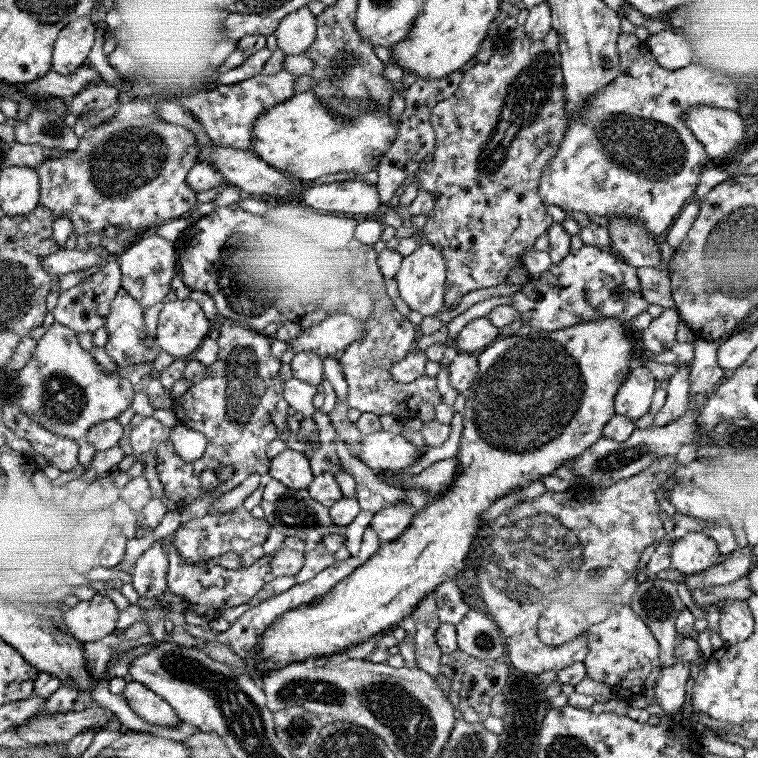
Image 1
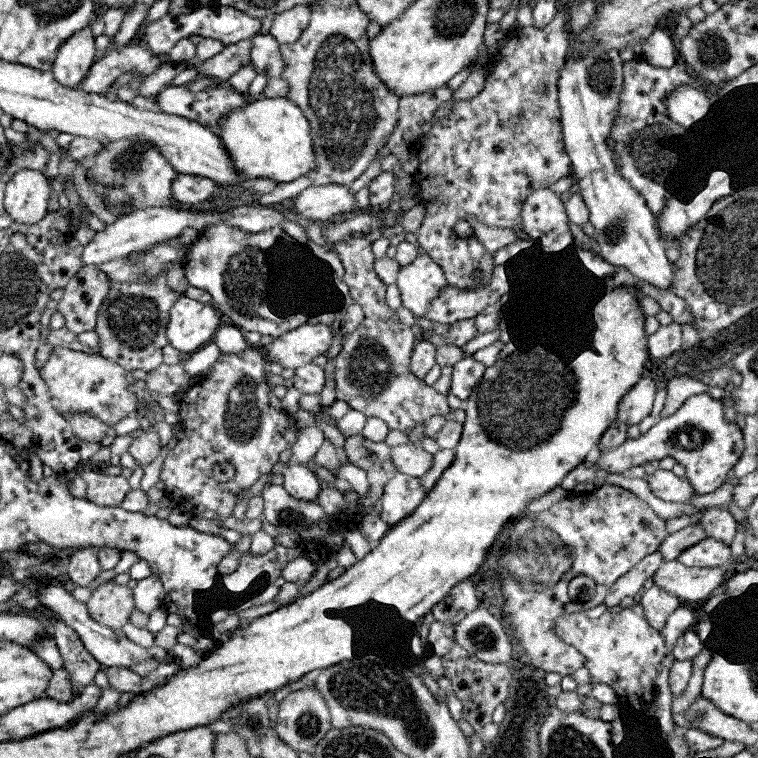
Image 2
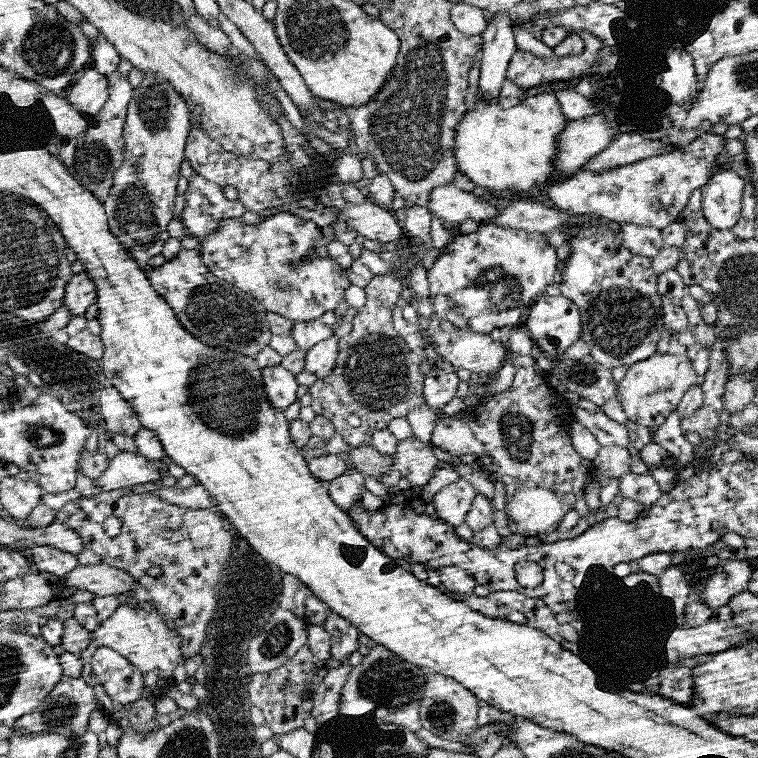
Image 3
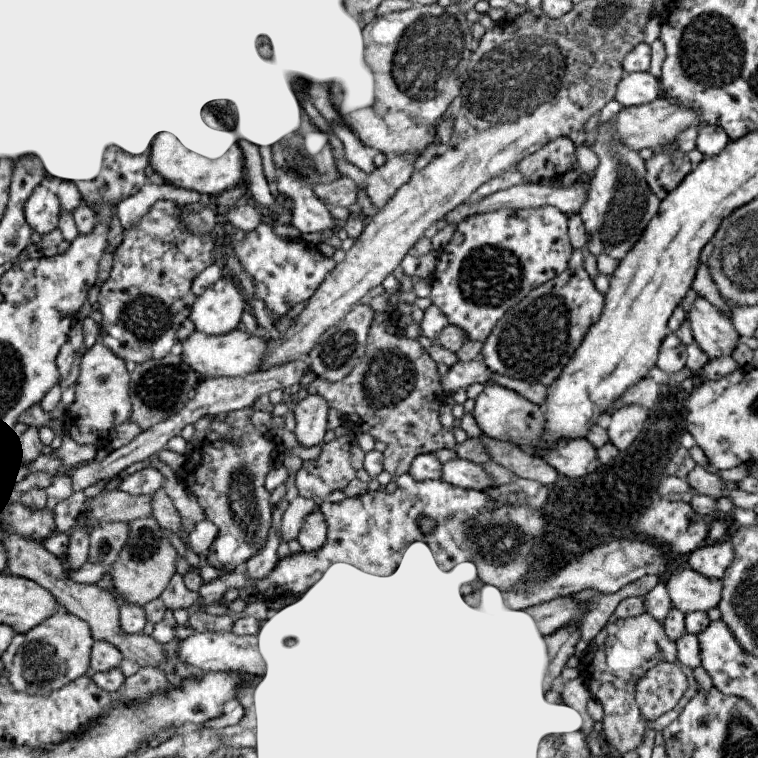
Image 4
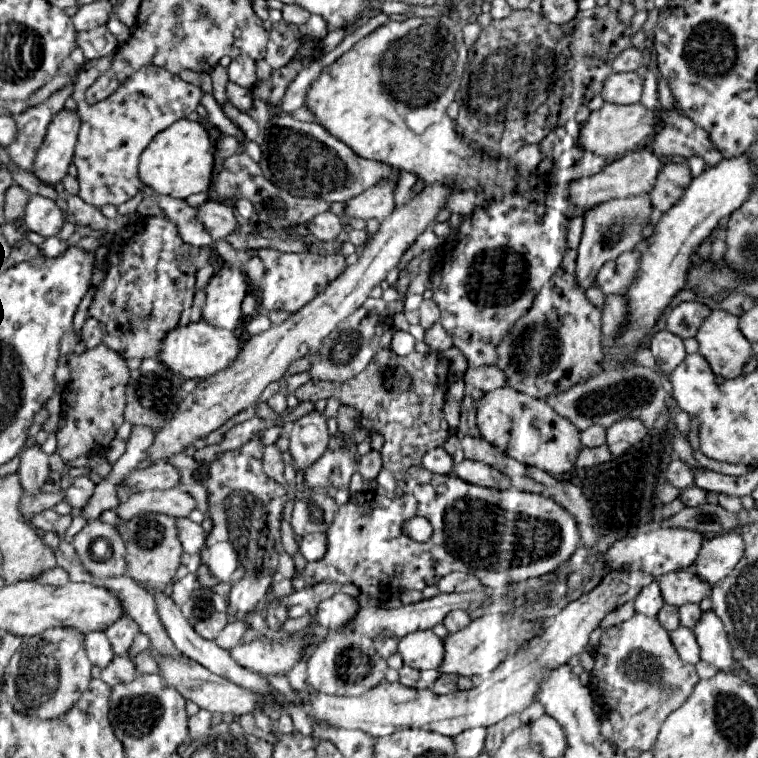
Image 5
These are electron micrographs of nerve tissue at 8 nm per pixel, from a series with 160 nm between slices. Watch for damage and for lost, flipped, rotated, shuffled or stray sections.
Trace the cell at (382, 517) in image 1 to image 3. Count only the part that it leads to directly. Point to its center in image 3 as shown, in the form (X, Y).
(347, 490)

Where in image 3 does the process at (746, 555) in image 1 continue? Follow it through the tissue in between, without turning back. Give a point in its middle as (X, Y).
(102, 580)

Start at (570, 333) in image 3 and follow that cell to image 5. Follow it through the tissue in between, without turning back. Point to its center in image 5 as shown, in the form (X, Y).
(223, 294)

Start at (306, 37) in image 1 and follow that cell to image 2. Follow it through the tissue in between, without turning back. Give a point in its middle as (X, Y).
(287, 28)

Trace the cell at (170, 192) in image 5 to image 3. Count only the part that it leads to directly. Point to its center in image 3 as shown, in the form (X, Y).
(515, 149)

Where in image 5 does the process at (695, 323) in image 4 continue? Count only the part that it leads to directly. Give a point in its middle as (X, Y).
(719, 340)

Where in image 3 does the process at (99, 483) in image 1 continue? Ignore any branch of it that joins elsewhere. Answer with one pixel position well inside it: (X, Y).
(643, 488)

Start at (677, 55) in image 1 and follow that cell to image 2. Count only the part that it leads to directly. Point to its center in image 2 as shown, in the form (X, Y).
(658, 50)

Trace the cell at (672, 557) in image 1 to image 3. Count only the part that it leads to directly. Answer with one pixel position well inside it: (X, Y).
(51, 560)

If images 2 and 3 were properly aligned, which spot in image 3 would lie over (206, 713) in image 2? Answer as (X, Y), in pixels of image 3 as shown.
(551, 713)

